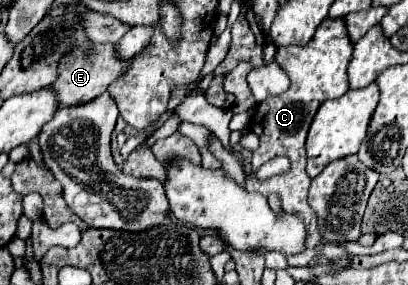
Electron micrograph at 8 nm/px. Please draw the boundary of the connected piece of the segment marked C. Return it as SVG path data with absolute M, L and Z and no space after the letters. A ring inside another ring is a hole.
M325 19L321 27L317 27L313 39L305 47L279 47L277 49L277 63L285 69L285 73L291 79L291 87L279 97L269 97L263 103L257 105L255 115L251 119L249 129L259 135L261 145L257 151L253 151L251 159L251 173L257 171L263 163L277 155L285 155L291 159L291 173L289 175L277 175L269 179L255 179L251 173L247 175L245 189L249 193L261 193L269 197L271 193L277 193L281 197L281 207L289 215L301 215L305 223L305 231L309 231L305 245L307 249L317 247L319 243L319 231L317 231L317 217L313 209L307 205L307 189L311 183L311 177L305 173L305 137L307 129L313 121L313 115L317 107L327 99L337 99L349 91L349 79L347 79L347 67L351 63L353 55L353 41L349 39L345 31L343 19Z

